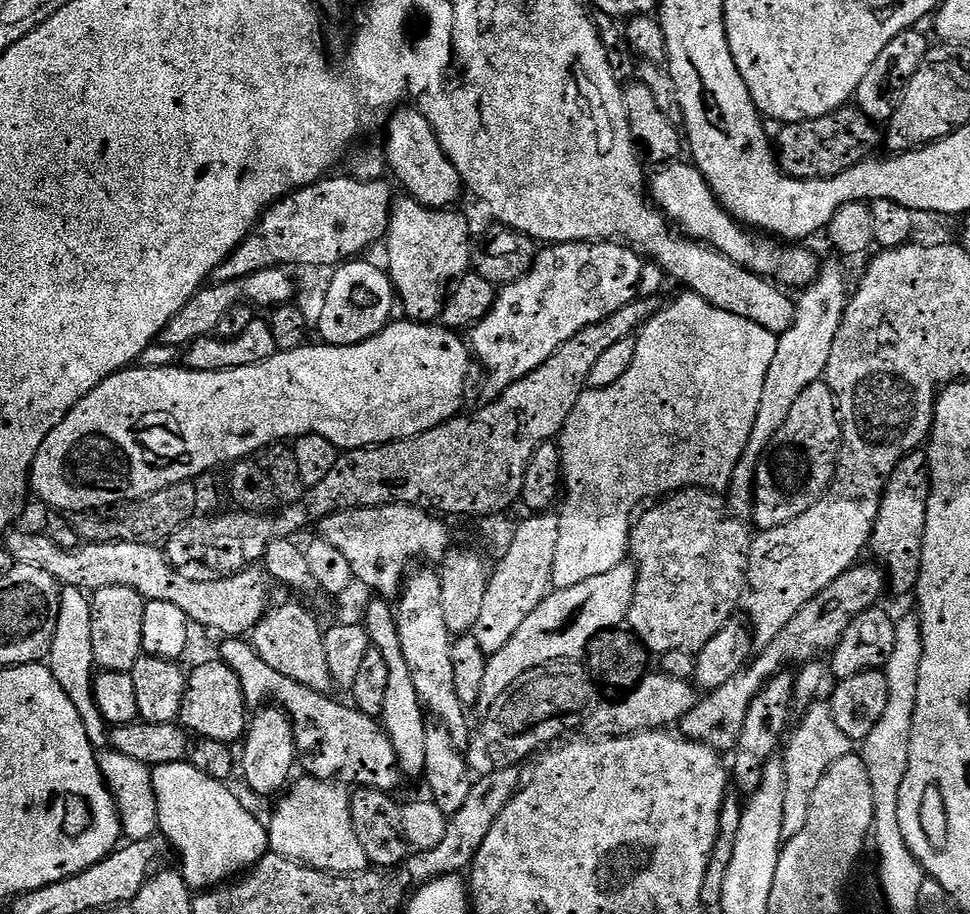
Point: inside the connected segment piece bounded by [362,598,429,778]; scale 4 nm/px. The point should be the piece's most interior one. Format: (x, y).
(403, 716)

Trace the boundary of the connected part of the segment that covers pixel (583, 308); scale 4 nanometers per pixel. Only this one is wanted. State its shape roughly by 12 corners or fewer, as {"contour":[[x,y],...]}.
{"contour":[[549,244],[471,329],[485,397],[637,299],[645,261]]}

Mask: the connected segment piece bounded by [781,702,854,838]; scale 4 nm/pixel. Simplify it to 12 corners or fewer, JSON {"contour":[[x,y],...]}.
{"contour":[[813,703],[782,748],[781,834],[810,818],[822,774],[853,755],[827,703]]}

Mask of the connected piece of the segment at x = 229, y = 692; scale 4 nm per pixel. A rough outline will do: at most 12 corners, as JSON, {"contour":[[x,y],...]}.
{"contour":[[193,667],[179,723],[223,744],[248,730],[250,707],[234,670]]}

